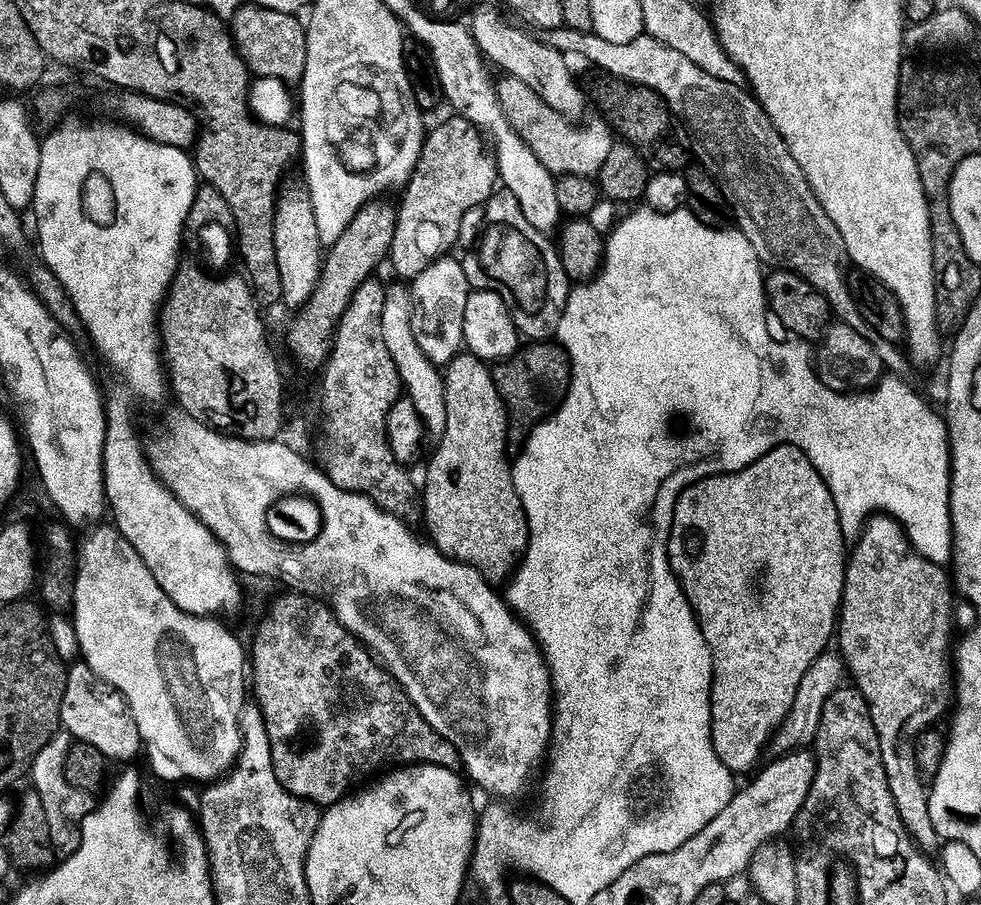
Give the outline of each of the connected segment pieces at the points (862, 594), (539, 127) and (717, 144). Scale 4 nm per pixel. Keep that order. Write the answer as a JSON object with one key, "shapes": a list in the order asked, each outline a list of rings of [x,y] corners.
{"shapes":[[[[873,514],[869,516],[868,519],[864,521],[863,528],[860,529],[858,535],[855,537],[854,543],[856,543],[856,545],[854,545],[853,548],[851,545],[850,551],[846,556],[846,563],[844,565],[844,593],[842,593],[840,596],[840,610],[838,613],[838,640],[840,636],[840,648],[838,647],[838,652],[843,659],[845,669],[847,669],[847,671],[850,673],[851,683],[862,694],[862,698],[864,699],[866,706],[870,710],[870,718],[874,722],[874,730],[878,734],[878,750],[882,750],[882,770],[886,770],[886,782],[890,786],[890,794],[894,798],[894,806],[898,806],[898,814],[902,818],[904,829],[911,834],[912,840],[914,841],[914,843],[916,843],[916,847],[919,848],[921,852],[925,854],[932,854],[932,851],[934,851],[935,853],[937,849],[941,847],[942,841],[940,835],[934,830],[934,822],[930,822],[930,806],[928,805],[929,789],[926,787],[925,777],[921,776],[920,774],[920,767],[916,765],[916,741],[920,733],[929,731],[929,729],[931,729],[933,725],[935,725],[932,724],[935,722],[935,720],[940,720],[943,718],[943,716],[945,719],[946,713],[949,711],[950,705],[954,700],[954,664],[950,659],[950,644],[948,648],[948,635],[950,635],[952,632],[952,596],[954,597],[954,584],[950,579],[949,573],[945,571],[945,569],[941,567],[941,565],[930,562],[925,558],[925,556],[916,552],[916,549],[912,547],[911,542],[908,541],[908,534],[907,532],[905,532],[904,527],[902,527],[893,516],[886,516],[883,514]]],[[[505,75],[503,79],[496,87],[496,99],[500,101],[504,117],[510,122],[512,130],[519,134],[522,142],[528,144],[534,158],[538,158],[538,162],[542,162],[542,166],[546,166],[557,178],[595,177],[606,160],[604,152],[610,154],[610,146],[614,142],[614,134],[608,122],[597,116],[580,128],[570,122],[569,117],[550,110],[550,106],[546,106],[546,102],[542,102],[542,98],[538,98],[538,94],[526,86],[526,82],[510,75]]],[[[558,27],[545,29],[542,34],[545,44],[557,49],[566,56],[581,54],[588,62],[602,68],[602,72],[617,79],[638,84],[658,93],[668,105],[673,117],[680,121],[687,132],[688,144],[695,161],[710,174],[711,178],[724,196],[727,207],[731,210],[735,225],[754,247],[756,259],[769,269],[786,269],[806,278],[815,289],[826,298],[831,315],[839,322],[854,327],[858,334],[868,336],[869,325],[858,314],[855,297],[848,287],[846,266],[848,267],[845,242],[838,228],[831,221],[813,194],[813,188],[802,174],[802,168],[794,161],[785,140],[777,128],[762,110],[756,97],[741,85],[723,82],[713,78],[688,61],[678,50],[654,39],[653,36],[641,34],[632,42],[608,42],[595,32],[584,32],[573,28]]]]}

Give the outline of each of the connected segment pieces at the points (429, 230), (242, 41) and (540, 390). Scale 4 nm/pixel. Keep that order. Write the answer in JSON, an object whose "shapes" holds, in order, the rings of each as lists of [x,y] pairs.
{"shapes":[[[[452,114],[449,117],[449,120],[442,121],[433,132],[431,129],[425,135],[420,160],[416,163],[411,179],[402,190],[404,198],[398,202],[390,264],[392,260],[393,270],[407,278],[416,277],[436,259],[453,251],[451,248],[454,248],[459,238],[462,214],[471,207],[483,205],[498,184],[496,161],[480,129],[471,124],[465,116]]],[[[245,2],[237,8],[230,17],[230,31],[232,40],[236,43],[238,54],[244,59],[244,65],[253,77],[269,76],[284,81],[289,86],[299,85],[304,67],[306,66],[306,34],[304,33],[305,25],[296,21],[297,17],[290,12],[282,10],[270,10],[258,6],[254,2]]],[[[528,342],[512,356],[491,365],[492,381],[513,421],[535,426],[547,420],[560,406],[570,375],[568,355],[556,342]]]]}

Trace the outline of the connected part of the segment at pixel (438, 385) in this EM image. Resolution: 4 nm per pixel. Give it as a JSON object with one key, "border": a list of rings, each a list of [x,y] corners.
{"border":[[[396,284],[384,294],[382,306],[382,340],[390,358],[394,358],[400,375],[400,383],[407,399],[411,400],[414,410],[424,421],[425,429],[433,433],[443,432],[446,426],[446,402],[444,401],[444,378],[441,369],[428,360],[426,354],[417,346],[414,334],[412,294],[407,287]]]}

